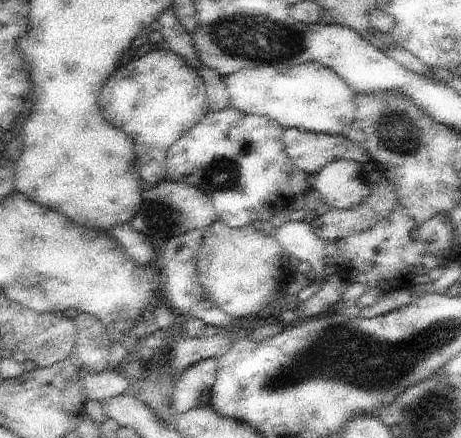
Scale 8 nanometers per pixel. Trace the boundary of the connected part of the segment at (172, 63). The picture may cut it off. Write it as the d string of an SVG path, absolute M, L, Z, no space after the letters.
M156 49L127 65L121 63L103 90L99 100L105 120L133 139L136 167L145 186L165 179L169 149L209 112L204 80L171 49Z

